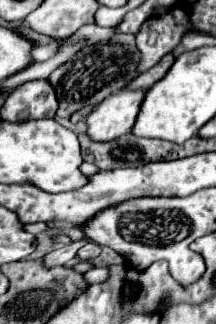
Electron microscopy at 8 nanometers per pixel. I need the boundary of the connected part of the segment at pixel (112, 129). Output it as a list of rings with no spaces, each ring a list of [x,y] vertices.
[[[119,91],[103,99],[85,119],[89,139],[105,143],[131,131],[143,95],[145,91]]]

